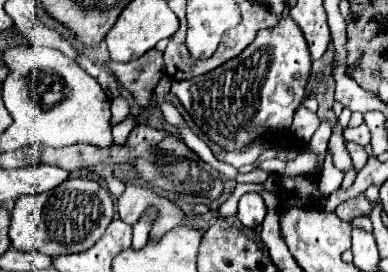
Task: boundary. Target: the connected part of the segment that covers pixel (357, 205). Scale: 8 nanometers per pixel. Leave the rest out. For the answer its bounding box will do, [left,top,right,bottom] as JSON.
[335,193,372,222]

